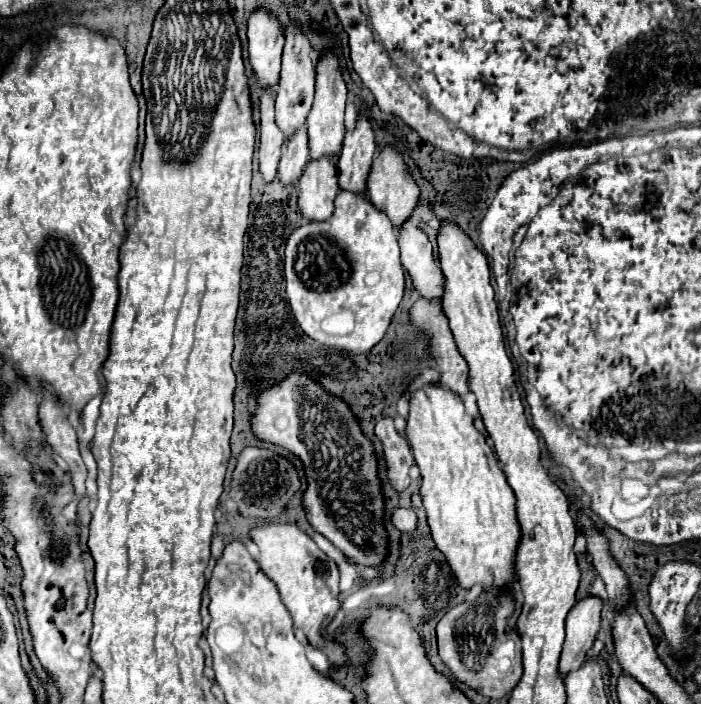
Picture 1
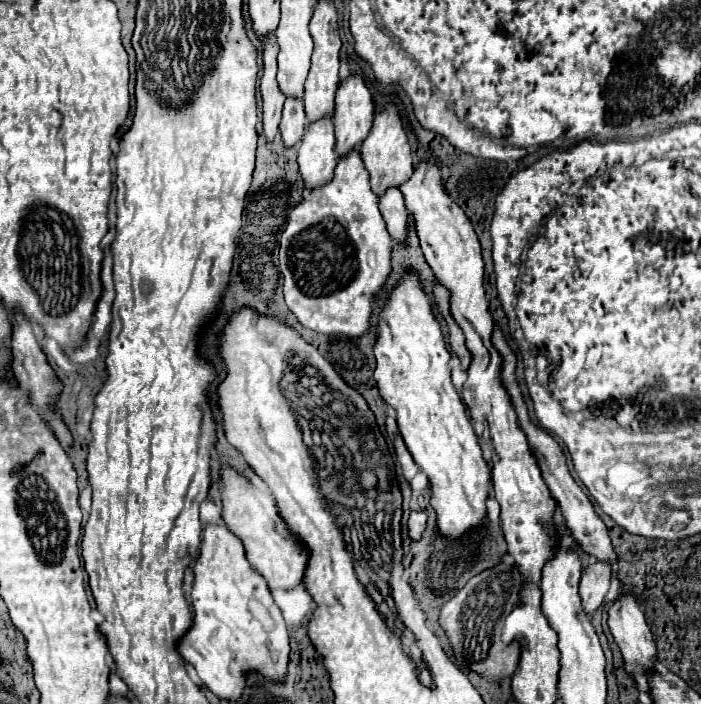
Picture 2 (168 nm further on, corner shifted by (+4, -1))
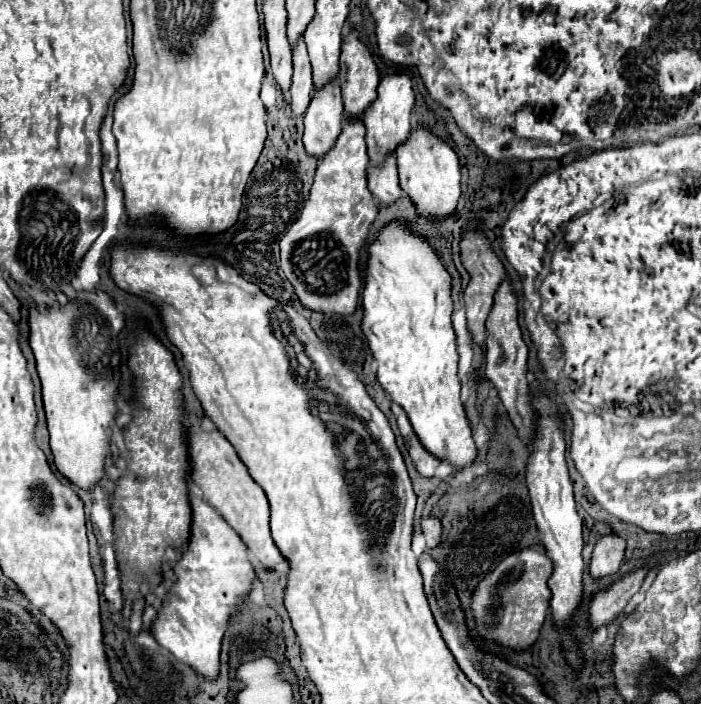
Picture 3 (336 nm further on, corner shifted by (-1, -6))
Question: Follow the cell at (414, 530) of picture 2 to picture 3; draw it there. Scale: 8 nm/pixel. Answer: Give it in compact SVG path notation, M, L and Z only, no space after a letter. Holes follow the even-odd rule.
M437 517L423 521L423 535L425 535L425 541L427 541L427 549L435 549L441 543L441 537L443 537L441 521Z

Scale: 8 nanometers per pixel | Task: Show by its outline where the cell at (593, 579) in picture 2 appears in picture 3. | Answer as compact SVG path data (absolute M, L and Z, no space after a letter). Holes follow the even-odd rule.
M617 533L601 535L591 553L591 563L589 563L591 575L605 577L617 573L623 555L625 555L625 539L621 539Z

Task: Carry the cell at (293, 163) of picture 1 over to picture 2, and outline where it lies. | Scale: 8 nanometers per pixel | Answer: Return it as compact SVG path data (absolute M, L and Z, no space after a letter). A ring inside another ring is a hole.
M288 98L284 104L282 112L282 122L280 122L280 134L282 142L286 148L294 148L302 142L306 130L306 116L304 116L304 104L302 100Z

